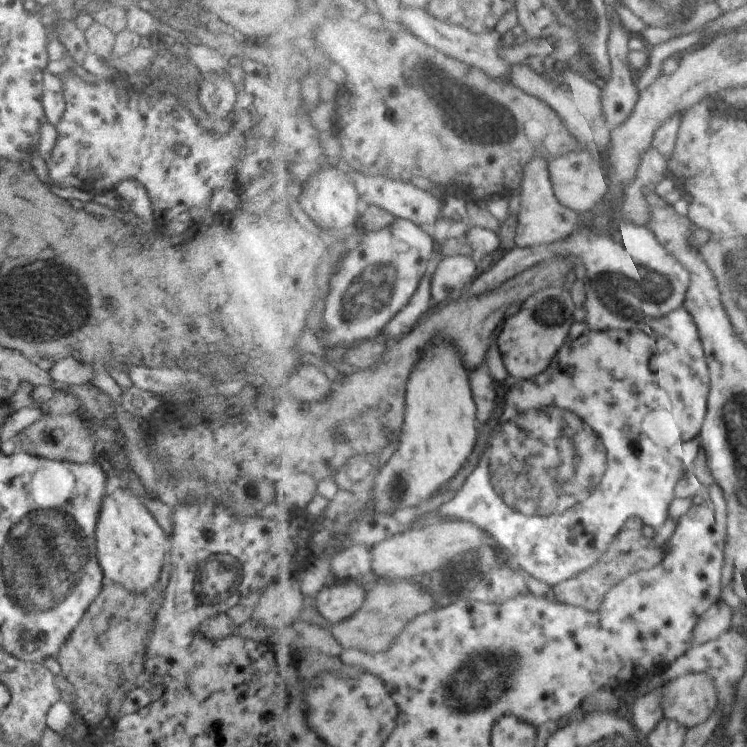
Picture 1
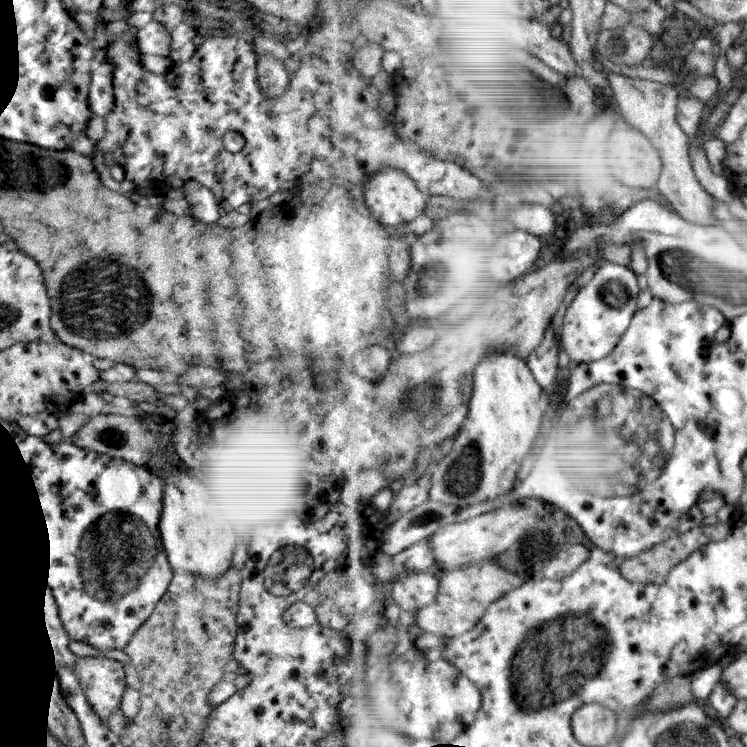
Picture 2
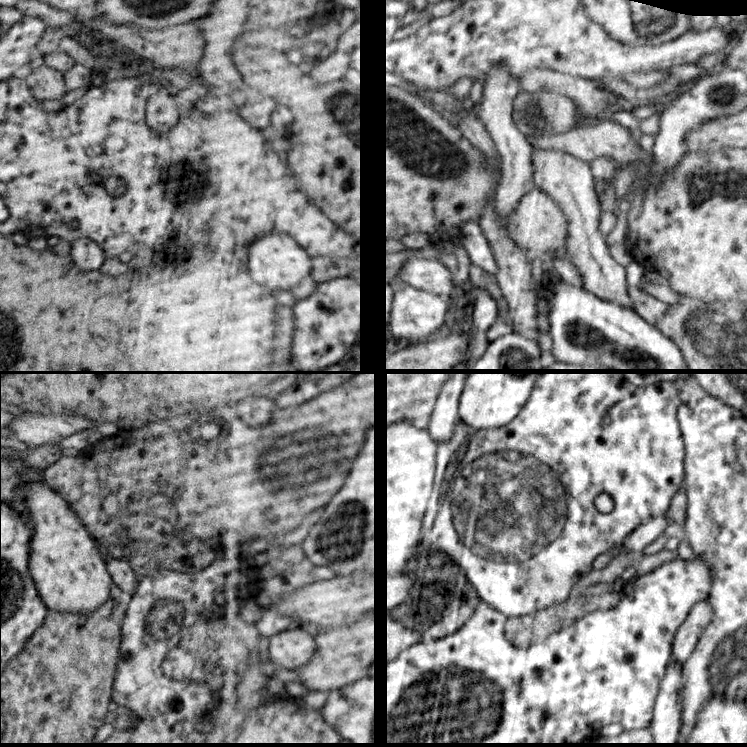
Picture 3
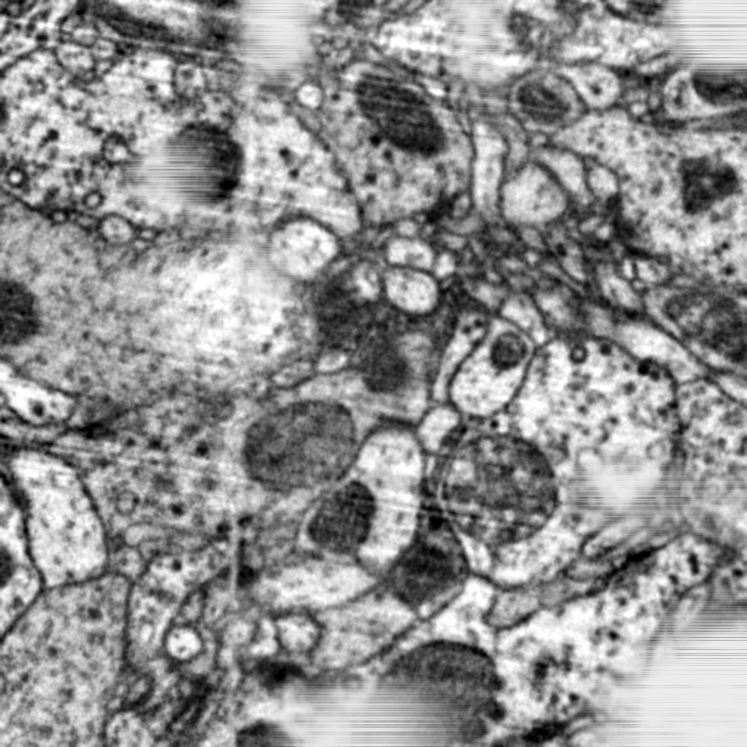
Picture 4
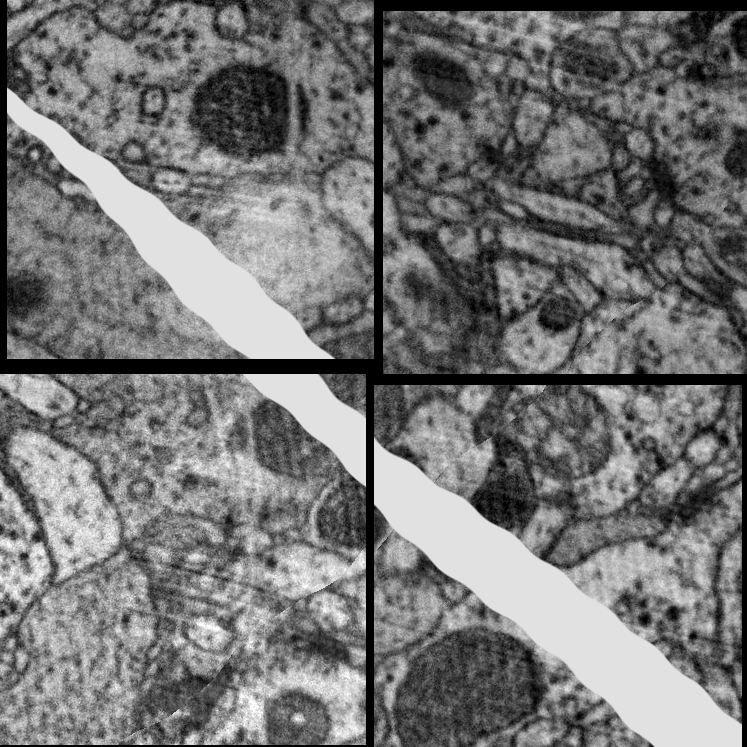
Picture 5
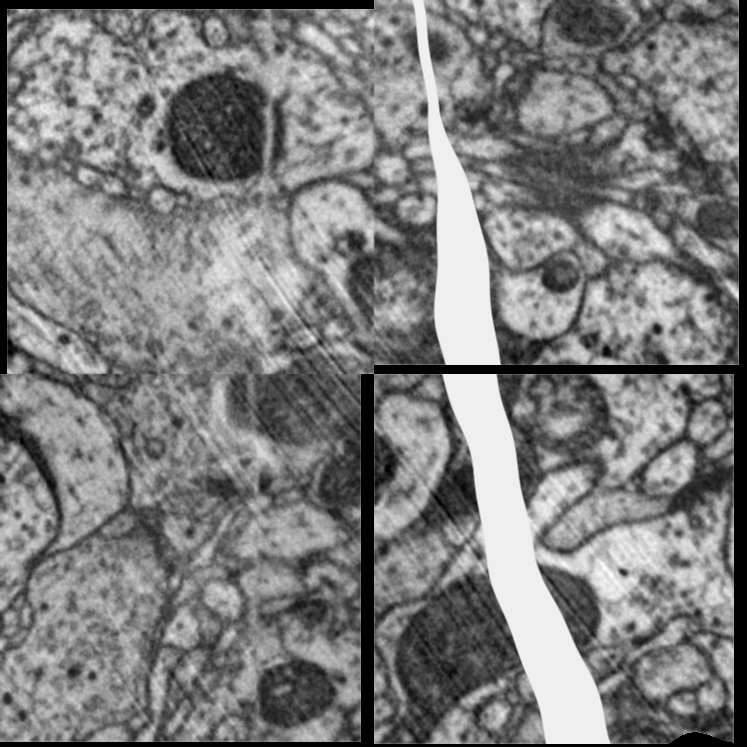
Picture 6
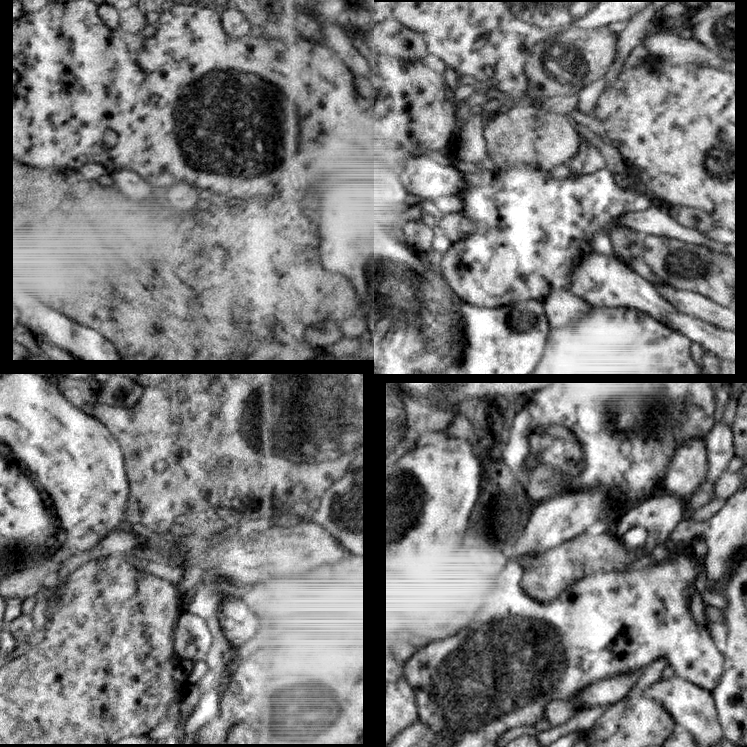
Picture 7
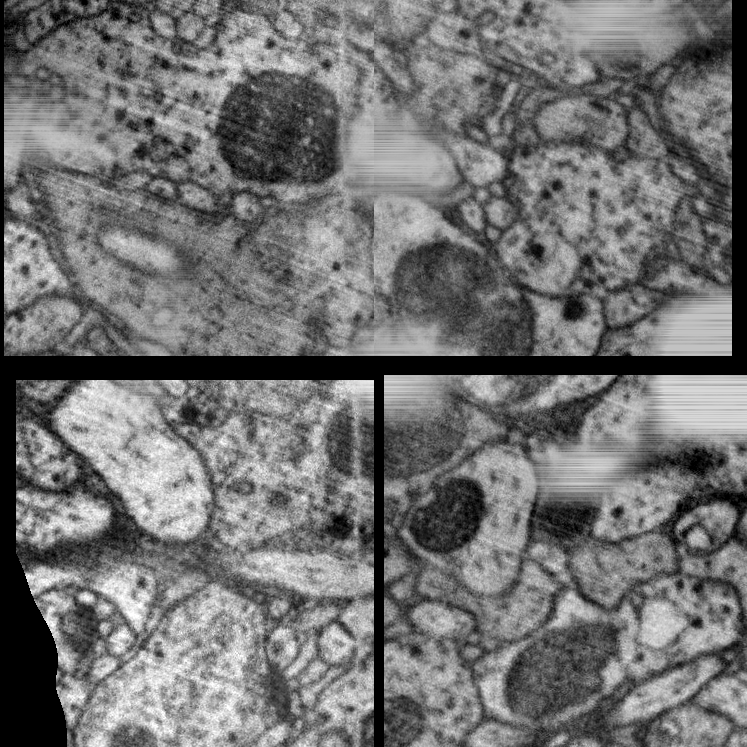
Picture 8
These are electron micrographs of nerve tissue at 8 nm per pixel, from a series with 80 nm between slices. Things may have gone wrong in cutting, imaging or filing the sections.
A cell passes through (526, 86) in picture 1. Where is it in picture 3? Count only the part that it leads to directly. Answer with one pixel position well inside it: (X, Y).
(568, 180)

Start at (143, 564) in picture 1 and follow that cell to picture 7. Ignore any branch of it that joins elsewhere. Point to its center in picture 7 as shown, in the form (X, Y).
(75, 459)

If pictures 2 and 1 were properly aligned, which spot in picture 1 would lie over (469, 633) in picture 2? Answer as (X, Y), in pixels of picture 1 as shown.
(394, 648)

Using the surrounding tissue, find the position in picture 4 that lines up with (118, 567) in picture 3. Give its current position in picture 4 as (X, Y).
(121, 544)

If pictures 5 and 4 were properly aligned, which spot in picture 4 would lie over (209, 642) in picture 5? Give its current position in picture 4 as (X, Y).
(191, 655)

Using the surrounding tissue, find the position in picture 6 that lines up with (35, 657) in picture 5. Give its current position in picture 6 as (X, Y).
(37, 626)

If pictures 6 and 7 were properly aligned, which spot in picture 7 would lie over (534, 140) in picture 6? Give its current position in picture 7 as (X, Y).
(511, 179)

